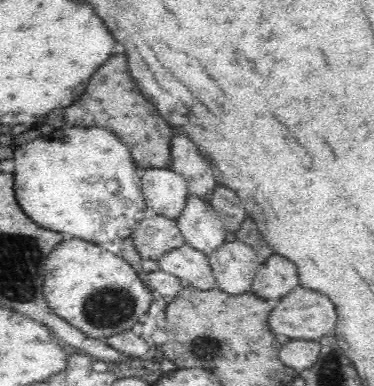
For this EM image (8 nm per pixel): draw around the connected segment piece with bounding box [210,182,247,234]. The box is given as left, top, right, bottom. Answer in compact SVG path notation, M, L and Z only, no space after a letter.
M218 182L212 193L210 203L212 208L223 218L227 228L234 230L236 234L236 230L247 217L247 211L240 197L236 196L233 190Z

